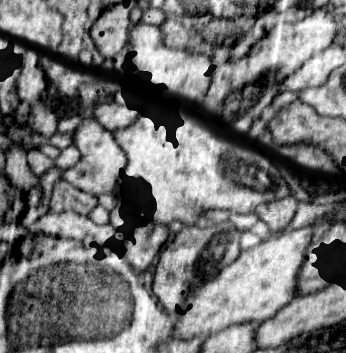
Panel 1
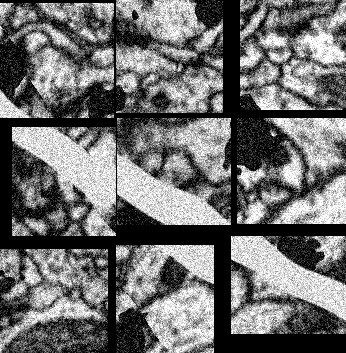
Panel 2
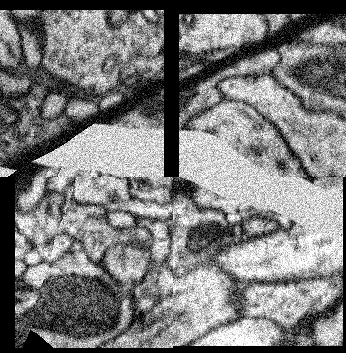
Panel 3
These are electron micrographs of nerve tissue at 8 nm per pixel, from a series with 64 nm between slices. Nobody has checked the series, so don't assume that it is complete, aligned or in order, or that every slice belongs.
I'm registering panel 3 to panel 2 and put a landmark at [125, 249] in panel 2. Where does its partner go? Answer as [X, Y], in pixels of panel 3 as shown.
[165, 226]

